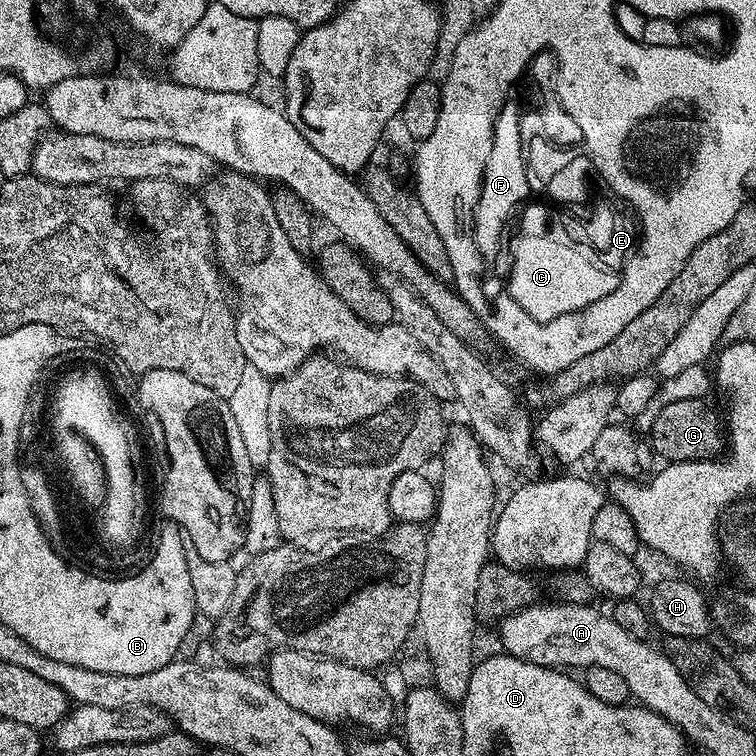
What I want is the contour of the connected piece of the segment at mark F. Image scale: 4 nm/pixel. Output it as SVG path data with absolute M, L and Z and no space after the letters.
M502 100L500 109L490 117L490 131L489 152L488 156L485 156L484 167L481 168L476 203L473 204L469 213L473 245L481 256L496 254L500 224L506 212L512 206L518 206L516 200L526 190L524 170L530 164L530 142L528 142L528 126L524 126L524 108L514 108L508 100Z

